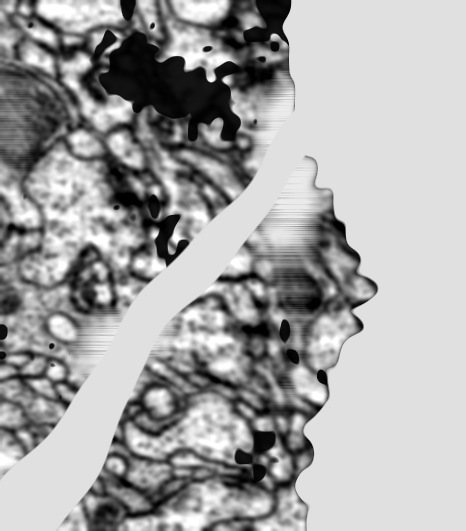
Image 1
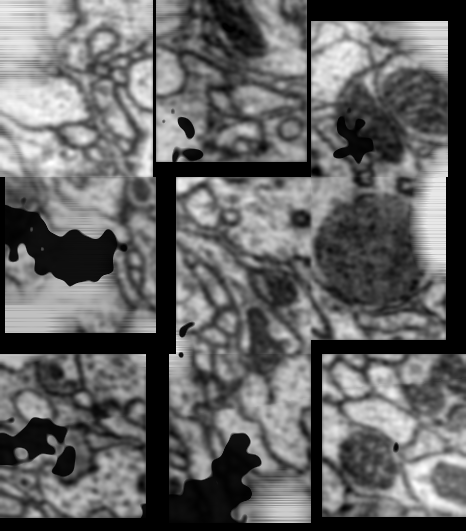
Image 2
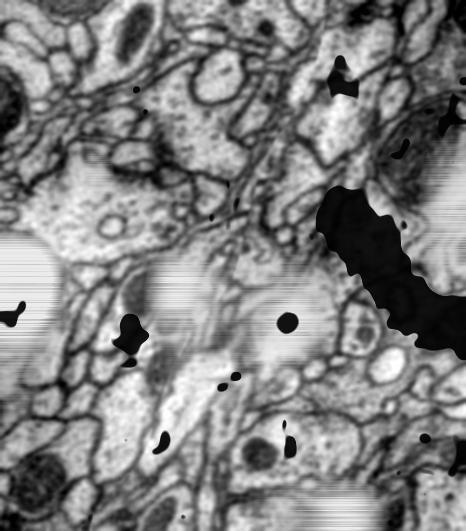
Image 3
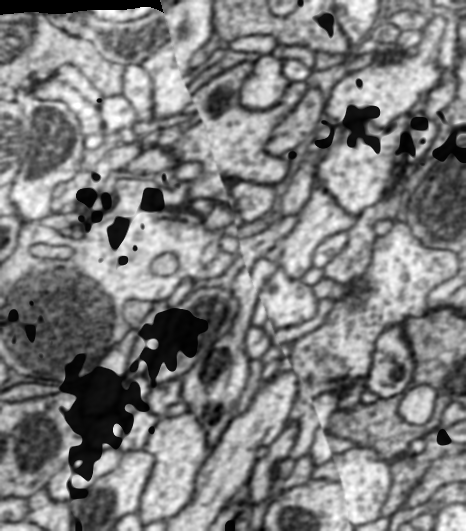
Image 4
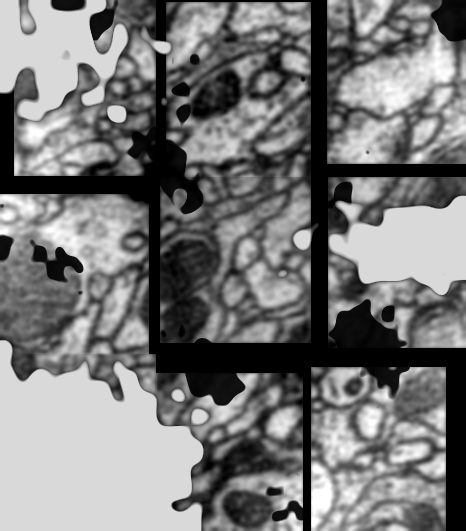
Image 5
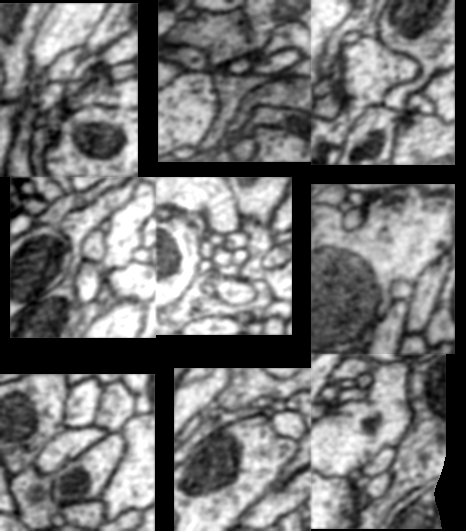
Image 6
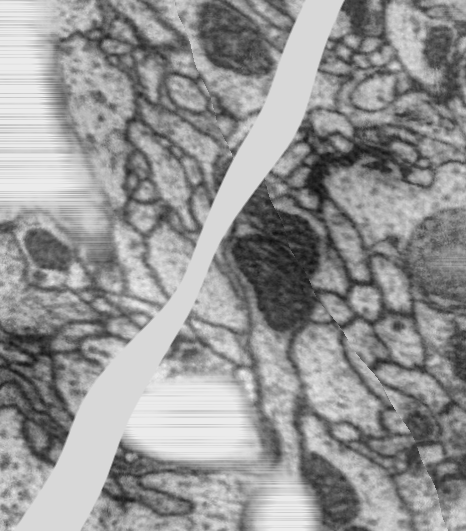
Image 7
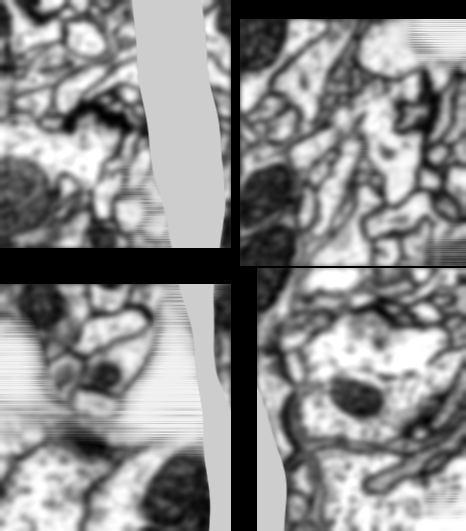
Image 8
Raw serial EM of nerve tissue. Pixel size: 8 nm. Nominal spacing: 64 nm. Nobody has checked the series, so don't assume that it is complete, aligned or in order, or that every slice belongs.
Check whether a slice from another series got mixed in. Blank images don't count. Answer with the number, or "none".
none

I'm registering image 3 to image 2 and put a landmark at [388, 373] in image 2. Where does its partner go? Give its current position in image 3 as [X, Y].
[36, 405]

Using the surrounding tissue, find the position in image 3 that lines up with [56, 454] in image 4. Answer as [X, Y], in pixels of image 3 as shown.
[4, 416]

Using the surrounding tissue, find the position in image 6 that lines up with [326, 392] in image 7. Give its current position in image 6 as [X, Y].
[147, 482]

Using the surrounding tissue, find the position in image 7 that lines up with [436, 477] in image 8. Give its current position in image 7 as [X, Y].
[108, 501]

